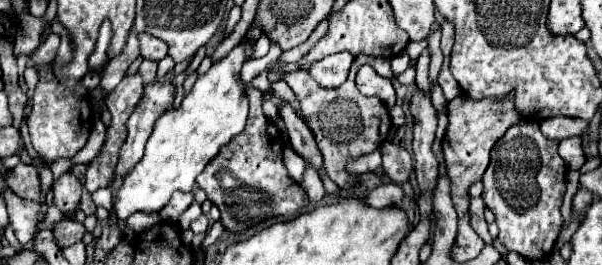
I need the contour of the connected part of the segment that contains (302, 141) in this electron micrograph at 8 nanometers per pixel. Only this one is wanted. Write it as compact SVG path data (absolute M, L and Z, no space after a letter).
M287 103L281 107L281 115L283 115L283 121L287 125L291 149L297 155L301 155L305 161L309 161L317 171L321 171L323 169L323 157L321 157L321 151L317 147L317 141L315 141L313 133L309 133L309 127L295 113L295 109Z

